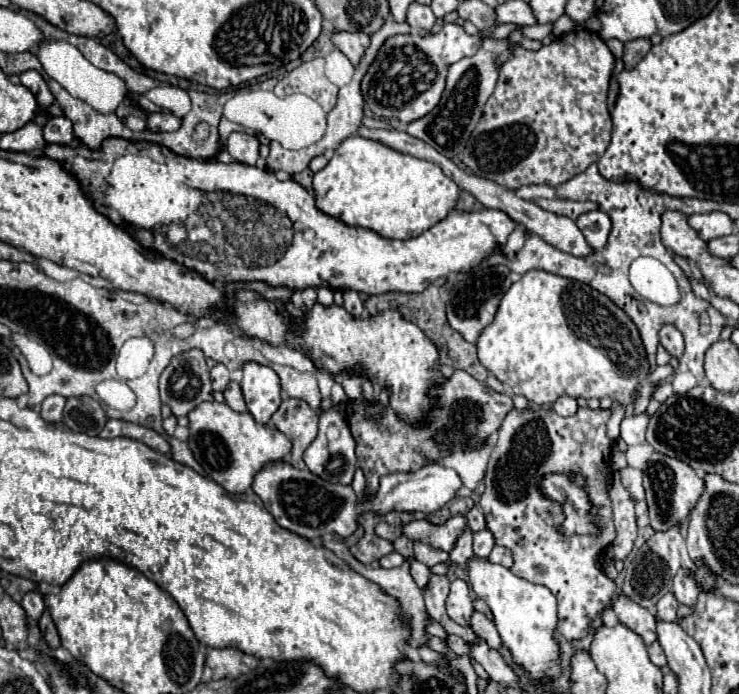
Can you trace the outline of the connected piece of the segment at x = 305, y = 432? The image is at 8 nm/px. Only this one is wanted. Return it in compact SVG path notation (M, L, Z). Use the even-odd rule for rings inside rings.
M287 398L281 402L271 422L279 432L283 432L293 442L291 460L289 460L291 466L295 466L297 470L303 470L305 462L301 456L305 448L315 440L317 428L319 428L317 412L305 400Z

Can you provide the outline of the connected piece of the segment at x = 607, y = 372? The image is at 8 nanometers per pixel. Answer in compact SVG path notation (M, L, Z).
M529 270L503 296L495 320L481 332L477 340L481 364L501 380L509 392L525 396L535 404L553 404L559 396L597 398L611 396L627 406L637 382L649 374L649 362L639 332L631 318L615 306L607 296L599 294L583 282L575 282L551 272Z

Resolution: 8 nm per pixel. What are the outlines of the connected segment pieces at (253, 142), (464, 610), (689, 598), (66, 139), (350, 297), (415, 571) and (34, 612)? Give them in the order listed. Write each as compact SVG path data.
M233 132L227 138L227 152L237 158L243 164L255 164L259 158L259 140L255 134L247 134L247 132Z
M463 580L451 582L451 590L447 596L447 614L457 624L469 624L469 618L473 614L473 602L469 596L469 586Z
M679 572L675 576L675 580L673 580L673 594L679 600L679 604L695 606L697 604L697 596L699 596L699 588L685 572Z
M55 116L49 118L49 122L43 128L43 136L47 144L59 144L59 146L67 146L75 136L73 136L73 124L71 120L67 120L65 116Z
M345 290L343 292L343 306L347 308L347 312L351 312L353 316L363 316L365 308L363 308L363 302L359 298L359 294L355 290Z
M411 558L411 574L413 574L413 578L415 578L417 586L419 586L421 590L425 590L425 588L427 588L427 584L429 584L429 578L431 578L429 568L427 568L425 564L421 564L419 560Z
M27 592L27 594L23 596L23 600L21 600L21 606L23 606L23 610L27 612L27 616L29 616L31 620L39 620L41 614L43 614L43 610L45 610L43 596L41 596L39 592Z

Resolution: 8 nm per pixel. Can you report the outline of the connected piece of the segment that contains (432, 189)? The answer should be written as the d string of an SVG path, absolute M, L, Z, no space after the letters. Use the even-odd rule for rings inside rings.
M349 136L347 140L341 142L329 164L313 176L313 188L315 188L317 208L321 212L335 216L349 226L369 228L379 236L391 240L409 240L429 230L433 224L441 222L457 206L461 194L461 188L449 176L445 176L437 164L403 154L381 142L361 136Z

